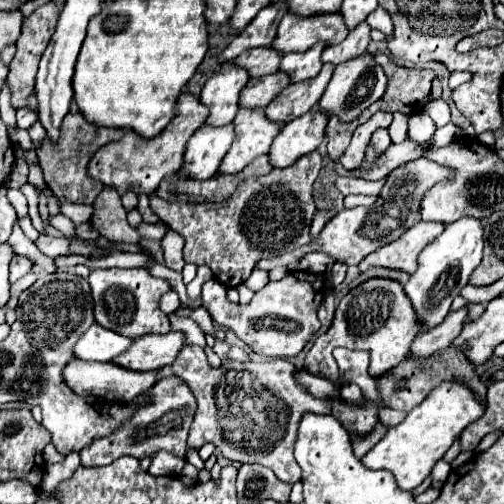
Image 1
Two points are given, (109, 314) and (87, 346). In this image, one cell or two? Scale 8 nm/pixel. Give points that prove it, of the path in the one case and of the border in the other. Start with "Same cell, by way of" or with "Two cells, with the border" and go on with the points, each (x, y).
Two cells, with the border (95, 322), (98, 323), (99, 326), (105, 327), (106, 329), (110, 329), (110, 331), (115, 331), (116, 333), (123, 335), (124, 337), (135, 340)

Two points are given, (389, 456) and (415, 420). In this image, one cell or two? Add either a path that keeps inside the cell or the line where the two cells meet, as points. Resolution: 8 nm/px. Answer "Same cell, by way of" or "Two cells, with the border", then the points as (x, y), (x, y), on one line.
Same cell, by way of (412, 443)

